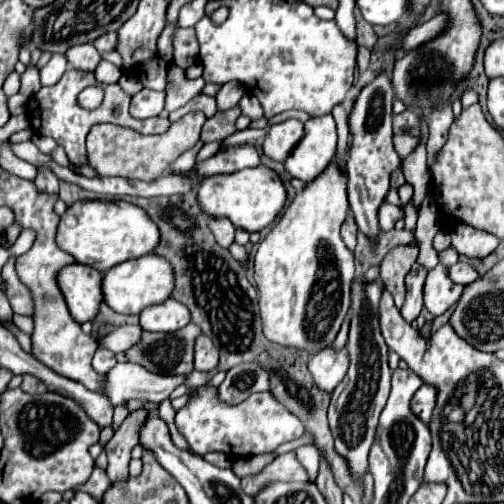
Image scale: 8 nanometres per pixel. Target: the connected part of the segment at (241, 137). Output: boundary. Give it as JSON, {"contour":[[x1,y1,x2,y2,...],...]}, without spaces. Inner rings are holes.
{"contour":[[244,129,244,131,238,131,238,133,230,135,228,139,224,139,224,145,252,143,252,141,260,141,264,135,266,135,266,129]]}

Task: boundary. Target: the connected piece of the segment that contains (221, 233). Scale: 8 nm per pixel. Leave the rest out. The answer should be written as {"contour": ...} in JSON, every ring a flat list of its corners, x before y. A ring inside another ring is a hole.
{"contour":[[208,221,218,245,222,245,224,249,228,249,234,243,234,225,230,225,230,221]]}

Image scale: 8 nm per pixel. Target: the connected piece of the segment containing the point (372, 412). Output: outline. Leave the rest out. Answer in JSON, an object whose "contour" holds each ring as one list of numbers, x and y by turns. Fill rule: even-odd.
{"contour":[[352,283,352,321,346,343,346,349,350,351,350,369,342,383,334,389,328,409,328,421,334,435,334,449,340,457,346,459,346,465,354,481,360,481,368,471,368,453,376,437,378,417,390,395,392,371,388,367,388,347,378,325,380,295,382,283]]}

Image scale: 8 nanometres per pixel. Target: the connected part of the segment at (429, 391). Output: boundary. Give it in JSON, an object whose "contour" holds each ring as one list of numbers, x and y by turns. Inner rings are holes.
{"contour":[[422,385,422,387,414,393,414,397,412,397,412,401,410,401,410,409,412,409,412,413,414,413,420,421,428,423,430,417,432,417,434,401,436,401,436,389,430,387,430,385]]}

